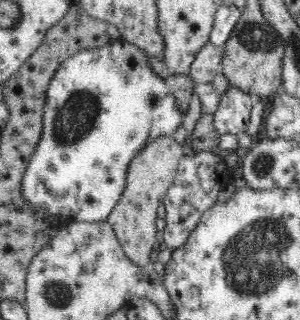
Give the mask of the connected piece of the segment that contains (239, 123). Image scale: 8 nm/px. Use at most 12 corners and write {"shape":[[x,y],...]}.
{"shape":[[230,86],[212,122],[218,135],[243,134],[254,98]]}

